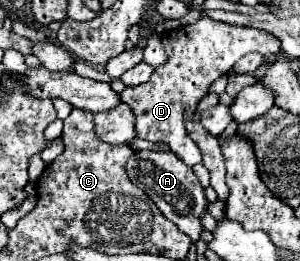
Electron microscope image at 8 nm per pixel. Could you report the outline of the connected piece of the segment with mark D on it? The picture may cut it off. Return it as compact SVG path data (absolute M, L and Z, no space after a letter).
M201 18L195 24L187 26L187 40L175 38L173 34L165 34L161 38L165 52L169 56L167 64L155 68L149 82L125 88L121 92L121 100L129 104L135 114L135 132L137 138L151 140L151 142L165 142L169 144L171 152L181 158L189 168L201 162L201 152L197 150L195 142L191 142L185 124L183 124L183 110L187 106L195 106L205 94L207 88L221 76L227 76L233 64L249 52L259 52L263 56L277 54L279 42L271 34L255 28L231 26L223 22L215 22L209 18Z

